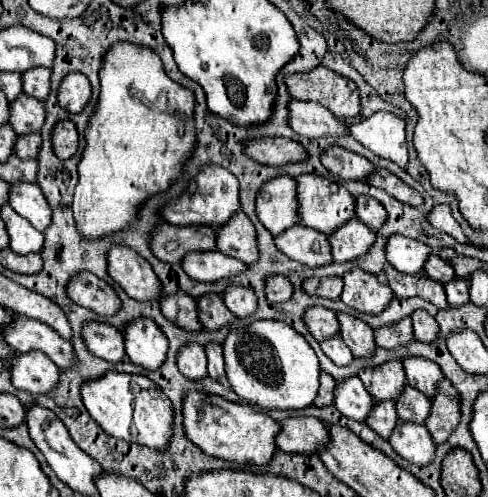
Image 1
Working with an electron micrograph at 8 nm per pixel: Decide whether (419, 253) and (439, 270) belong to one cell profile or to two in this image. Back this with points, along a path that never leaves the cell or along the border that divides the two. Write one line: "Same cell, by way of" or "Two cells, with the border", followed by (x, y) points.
Two cells, with the border (423, 274), (426, 265), (428, 264), (429, 256), (432, 256), (432, 253), (436, 251)

